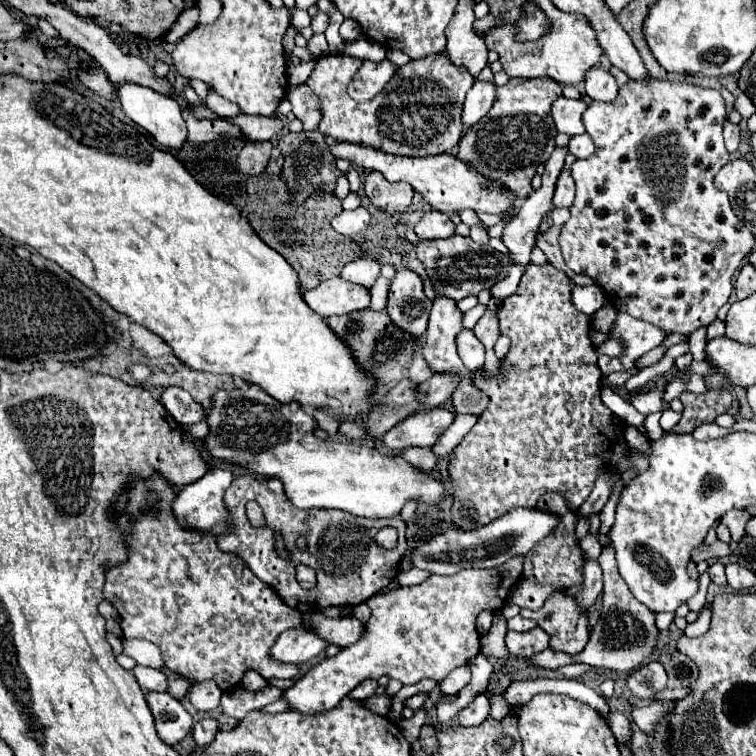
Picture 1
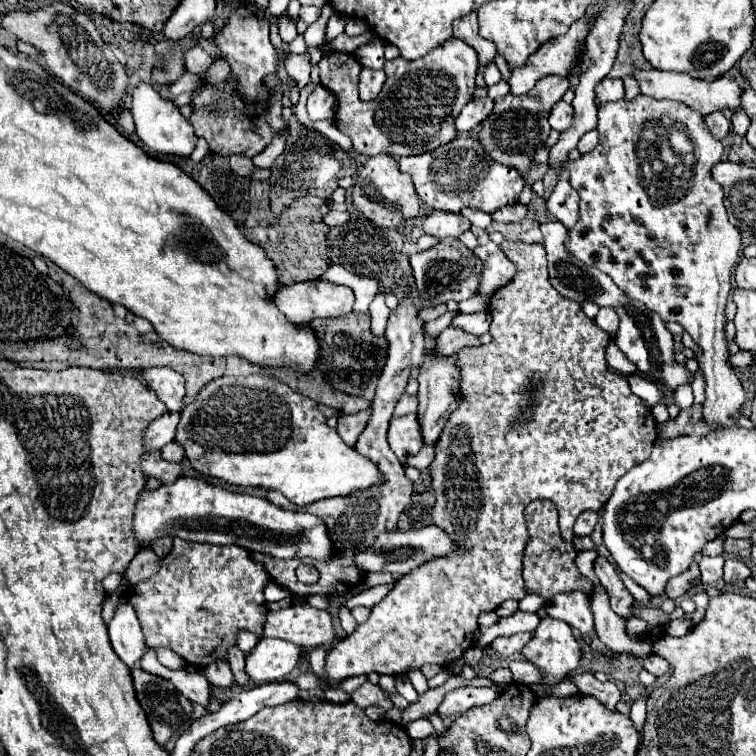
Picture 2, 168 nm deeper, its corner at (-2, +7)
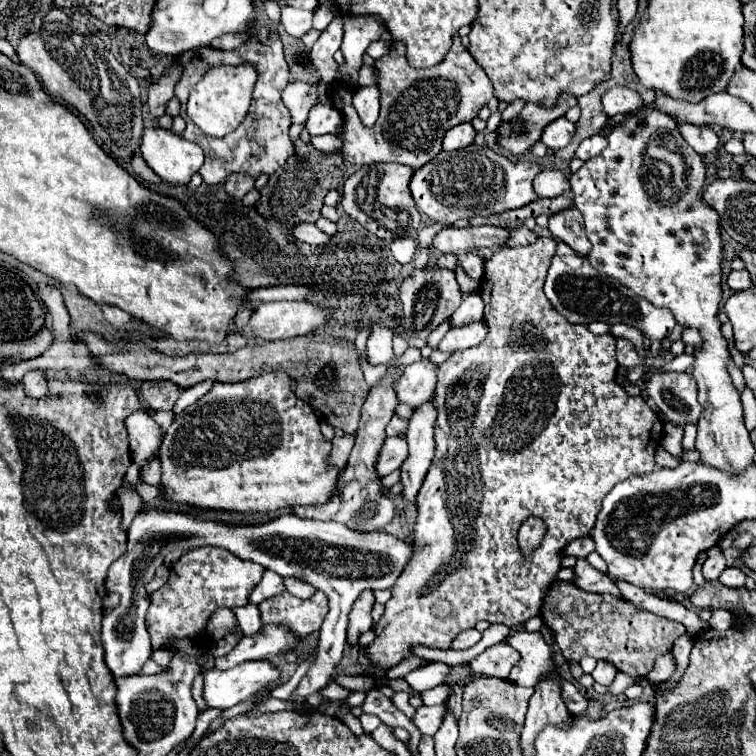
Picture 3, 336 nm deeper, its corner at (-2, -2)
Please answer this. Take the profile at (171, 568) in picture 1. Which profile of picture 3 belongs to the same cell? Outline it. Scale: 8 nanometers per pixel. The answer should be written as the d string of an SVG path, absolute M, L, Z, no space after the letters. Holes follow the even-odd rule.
M203 547L185 553L171 571L167 585L151 593L151 605L147 611L147 631L153 641L153 649L161 649L169 643L169 637L187 637L205 641L205 625L211 613L219 607L243 607L249 601L249 593L263 577L259 563L243 561L227 549Z

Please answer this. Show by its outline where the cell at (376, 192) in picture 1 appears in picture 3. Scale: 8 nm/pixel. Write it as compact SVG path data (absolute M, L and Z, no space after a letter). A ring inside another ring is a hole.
M373 163L361 167L355 173L351 173L343 183L341 207L351 219L355 219L379 239L395 241L399 237L409 237L419 229L419 209L409 191L411 177L413 169L407 165Z

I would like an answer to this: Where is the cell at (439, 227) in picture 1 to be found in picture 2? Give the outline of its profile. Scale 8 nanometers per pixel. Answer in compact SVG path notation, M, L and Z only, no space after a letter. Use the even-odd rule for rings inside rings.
M433 210L431 214L427 214L423 218L423 230L425 234L435 236L437 240L443 240L447 236L459 236L461 232L469 230L471 224L465 216L461 214L451 214L451 212L443 212L443 210Z

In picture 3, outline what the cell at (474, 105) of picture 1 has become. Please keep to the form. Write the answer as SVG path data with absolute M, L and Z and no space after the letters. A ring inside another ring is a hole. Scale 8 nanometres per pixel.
M461 123L459 127L453 127L451 131L447 131L447 135L443 137L443 151L457 151L463 149L467 145L473 143L475 139L475 129L471 123Z

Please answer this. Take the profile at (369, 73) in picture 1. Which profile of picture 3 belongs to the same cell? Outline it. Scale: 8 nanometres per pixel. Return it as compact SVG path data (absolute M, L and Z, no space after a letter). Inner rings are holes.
M359 87L353 95L353 107L357 109L361 123L365 127L373 127L379 115L379 89L373 87Z

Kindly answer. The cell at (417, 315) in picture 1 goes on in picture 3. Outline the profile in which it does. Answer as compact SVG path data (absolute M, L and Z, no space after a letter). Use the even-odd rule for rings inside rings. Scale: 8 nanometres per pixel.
M387 365L387 375L383 377L381 385L369 391L369 397L361 411L361 423L355 437L355 447L351 451L347 467L339 475L339 483L335 487L335 495L331 495L331 501L325 505L315 507L293 507L293 513L307 519L319 519L319 521L339 521L347 527L355 527L355 531L379 531L383 529L395 515L395 501L387 493L387 489L381 485L381 477L375 471L379 449L385 441L385 427L393 417L393 411L397 407L393 385L401 377L401 371L393 365Z

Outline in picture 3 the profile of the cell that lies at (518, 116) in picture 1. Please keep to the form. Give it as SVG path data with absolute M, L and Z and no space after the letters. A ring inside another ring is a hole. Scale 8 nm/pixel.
M559 95L559 103L551 111L547 111L545 107L539 107L537 103L525 103L517 119L513 119L511 123L499 125L497 131L501 137L499 139L501 149L513 153L515 157L523 155L541 139L541 131L545 129L545 125L549 125L559 117L565 117L565 113L575 105L577 105L577 99L573 95Z

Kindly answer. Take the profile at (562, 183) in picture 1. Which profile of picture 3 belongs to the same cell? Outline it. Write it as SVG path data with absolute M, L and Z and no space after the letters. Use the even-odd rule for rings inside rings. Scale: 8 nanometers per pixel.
M571 207L571 211L563 211L563 215L551 215L549 231L555 239L567 243L573 251L577 251L577 255L589 255L591 243L585 233L583 215L577 207Z

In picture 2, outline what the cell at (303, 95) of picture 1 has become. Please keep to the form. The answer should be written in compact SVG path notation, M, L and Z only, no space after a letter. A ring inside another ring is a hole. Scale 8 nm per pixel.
M317 86L307 98L307 114L311 120L333 120L335 118L335 96L323 86Z

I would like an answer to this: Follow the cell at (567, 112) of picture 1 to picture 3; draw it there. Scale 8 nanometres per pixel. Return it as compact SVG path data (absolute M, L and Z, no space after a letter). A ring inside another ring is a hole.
M561 117L561 119L557 119L555 123L549 123L549 125L543 129L541 141L543 141L549 149L557 151L557 149L563 149L563 147L569 145L573 133L575 133L575 125L573 125L569 119Z

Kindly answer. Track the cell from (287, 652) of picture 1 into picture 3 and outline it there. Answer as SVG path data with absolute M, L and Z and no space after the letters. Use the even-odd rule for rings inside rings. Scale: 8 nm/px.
M267 661L241 663L239 667L219 671L203 671L205 689L203 699L209 709L229 709L241 701L255 697L261 689L277 683L279 669Z

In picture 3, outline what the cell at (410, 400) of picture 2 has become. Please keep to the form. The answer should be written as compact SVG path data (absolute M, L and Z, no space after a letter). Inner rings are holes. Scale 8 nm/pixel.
M393 417L393 419L389 421L385 433L387 433L387 437L397 437L397 435L401 435L405 429L407 429L407 421L403 421L403 419L399 419L399 417Z

